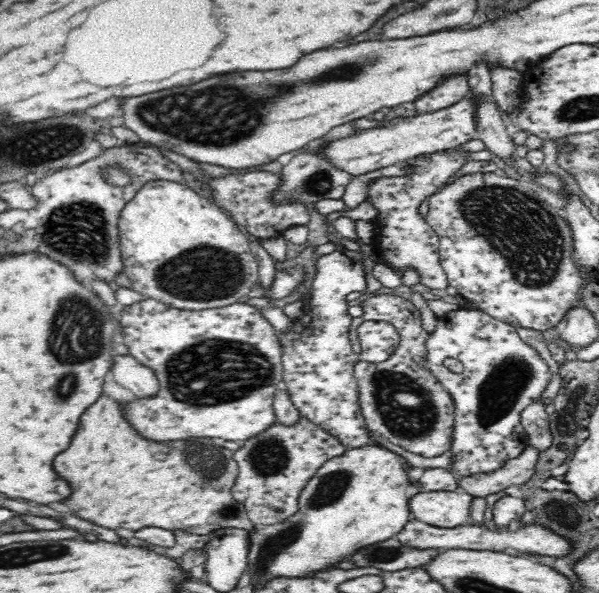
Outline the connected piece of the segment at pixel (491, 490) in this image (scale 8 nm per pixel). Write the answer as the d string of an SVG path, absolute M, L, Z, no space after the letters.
M527 445L520 456L506 461L498 470L459 477L459 489L473 497L486 497L504 491L509 486L524 486L535 473L538 457L536 449Z

